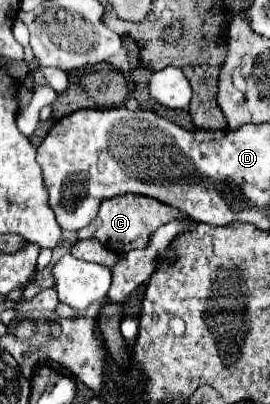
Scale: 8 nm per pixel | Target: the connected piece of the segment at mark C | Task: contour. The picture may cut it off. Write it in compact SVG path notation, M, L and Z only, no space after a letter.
M120 195L120 197L112 197L112 199L104 199L104 203L100 203L98 215L92 219L92 223L84 229L78 231L78 239L96 239L100 241L106 249L114 251L116 255L126 255L132 249L144 249L152 237L152 233L160 227L166 225L168 221L176 219L176 215L180 215L180 211L176 211L174 207L168 207L156 199L144 197L144 195Z

